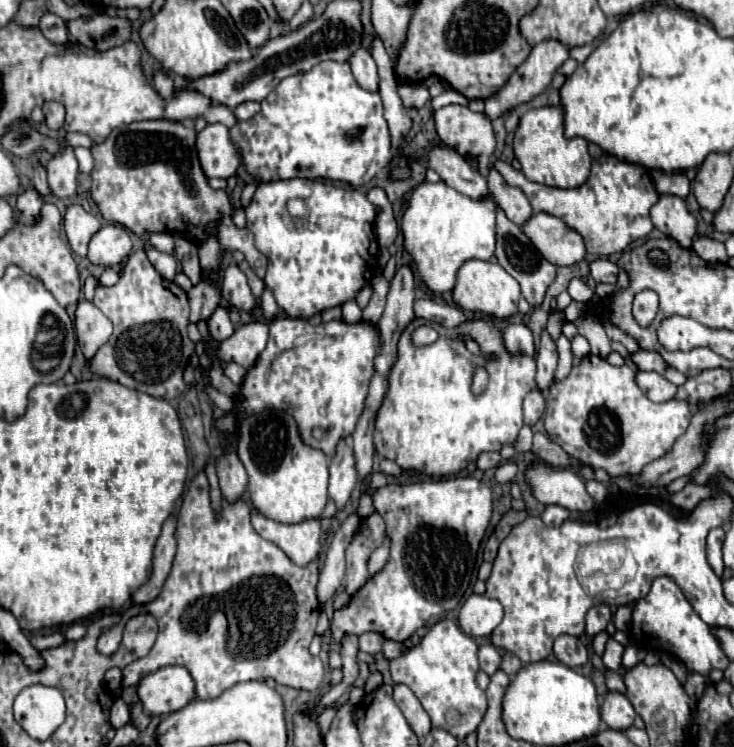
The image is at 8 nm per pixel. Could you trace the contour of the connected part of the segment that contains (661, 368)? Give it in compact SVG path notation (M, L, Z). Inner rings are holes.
M639 349L638 352L629 356L641 371L655 371L661 375L666 370L666 363L659 353L656 351L644 351Z

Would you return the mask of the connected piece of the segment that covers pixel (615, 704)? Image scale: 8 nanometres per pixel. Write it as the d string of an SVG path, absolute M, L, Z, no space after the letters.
M608 691L604 697L604 703L600 705L600 717L606 727L612 727L616 731L624 731L634 723L636 713L624 693Z

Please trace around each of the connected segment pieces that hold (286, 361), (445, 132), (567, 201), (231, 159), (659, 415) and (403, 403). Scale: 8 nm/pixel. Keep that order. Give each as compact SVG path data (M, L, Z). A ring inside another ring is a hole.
M292 317L274 319L270 323L268 347L260 355L258 363L248 371L240 387L238 409L242 413L258 413L268 407L286 409L288 413L296 417L304 443L308 443L310 447L322 449L326 455L332 455L336 449L336 443L342 437L352 435L356 421L362 413L362 403L368 393L368 381L374 373L372 361L378 353L378 347L380 347L380 339L376 335L376 327L370 323L346 325L344 321L330 321L330 323L322 323L320 327L312 327L306 319L292 319ZM308 333L330 335L330 337L312 339ZM294 341L296 341L295 347ZM274 357L278 359L274 361ZM268 371L270 371L270 379L268 379ZM340 375L342 378L339 390L333 397L332 393Z
M446 105L434 113L436 121L436 133L442 143L448 147L454 147L464 159L470 159L476 163L480 175L488 175L490 169L490 155L494 155L494 131L492 121L484 113L474 113L468 107L462 105Z
M604 153L600 159L594 161L588 181L574 189L538 185L534 181L528 181L522 171L512 169L512 165L504 161L496 161L494 167L512 187L518 187L526 193L534 213L550 213L562 219L570 229L580 233L590 255L606 257L610 253L620 253L626 249L626 245L640 237L646 237L654 229L650 221L650 209L658 203L658 193L654 189L648 169L640 165L618 161L614 155Z
M208 123L196 133L196 151L206 177L228 179L236 173L238 147L228 137L228 127L220 123Z
M586 355L564 381L550 387L546 397L544 427L550 439L582 463L604 469L610 477L640 475L648 463L674 447L692 417L684 401L652 403L636 383L638 369L630 367L612 367L602 357Z
M468 317L464 323L460 323L454 329L446 329L442 325L432 323L432 327L440 333L438 341L426 347L416 347L412 343L412 331L420 325L428 325L424 319L414 319L402 333L398 341L398 361L392 367L390 373L390 389L388 395L380 407L376 429L374 429L374 445L376 451L398 463L402 469L416 469L426 475L452 475L466 467L468 461L476 461L476 457L484 451L500 451L504 443L514 443L522 423L522 401L528 391L536 387L534 383L534 359L528 355L512 355L502 341L502 329L484 317ZM456 335L470 335L478 341L480 349L484 353L496 353L498 361L488 361L482 357L472 355L460 341L456 341ZM478 367L484 367L490 373L490 385L484 393L476 395L472 391L472 375Z

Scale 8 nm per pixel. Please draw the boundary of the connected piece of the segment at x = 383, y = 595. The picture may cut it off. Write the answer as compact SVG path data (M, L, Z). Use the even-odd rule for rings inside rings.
M448 477L448 479L430 479L412 485L390 483L376 489L372 495L374 509L386 521L386 535L390 539L390 559L386 567L368 579L368 583L350 599L346 609L334 611L332 619L332 637L340 641L348 633L362 635L366 631L382 633L392 641L406 641L416 629L424 627L430 617L444 615L458 607L462 601L480 549L480 541L492 519L492 491L488 485L474 477Z

